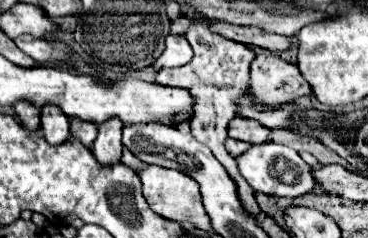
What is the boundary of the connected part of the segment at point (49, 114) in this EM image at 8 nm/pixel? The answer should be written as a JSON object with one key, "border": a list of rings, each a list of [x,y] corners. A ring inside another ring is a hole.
{"border":[[[45,105],[41,109],[41,131],[51,145],[65,143],[69,139],[69,117],[61,109]]]}

